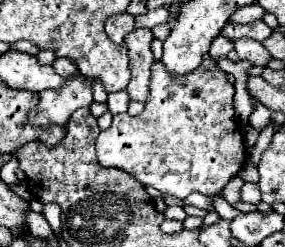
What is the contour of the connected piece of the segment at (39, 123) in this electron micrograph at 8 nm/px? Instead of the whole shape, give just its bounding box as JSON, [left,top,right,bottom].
[27,76,93,130]

